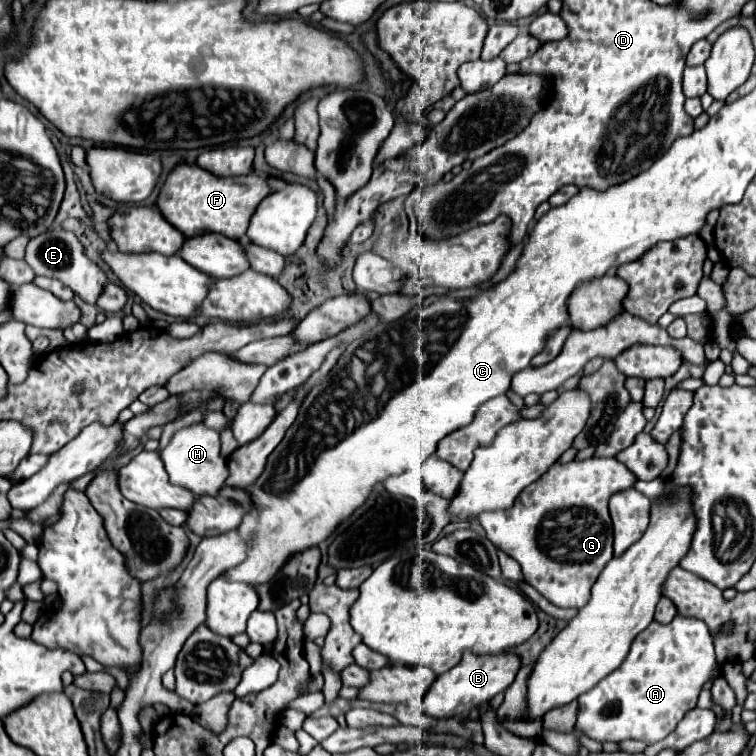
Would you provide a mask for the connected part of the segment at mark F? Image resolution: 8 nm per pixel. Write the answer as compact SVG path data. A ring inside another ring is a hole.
M182 162L174 166L166 182L162 184L156 206L162 212L162 216L172 226L176 226L176 230L180 230L186 238L206 234L206 232L220 232L232 240L240 240L246 234L248 220L254 214L256 206L268 194L270 194L270 188L266 180L256 176L254 172L246 176L220 178L202 170L196 164Z

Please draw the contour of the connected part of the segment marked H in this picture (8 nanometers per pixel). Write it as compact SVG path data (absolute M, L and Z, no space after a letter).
M192 424L178 430L172 442L164 450L160 450L160 456L166 464L170 482L188 488L196 496L218 494L226 478L230 476L230 472L226 470L226 460L220 456L220 434L206 424Z

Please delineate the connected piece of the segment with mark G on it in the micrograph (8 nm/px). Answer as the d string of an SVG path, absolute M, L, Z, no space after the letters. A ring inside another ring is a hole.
M594 456L590 460L572 460L568 464L556 462L546 476L538 478L534 486L528 486L518 494L518 502L514 502L510 510L488 510L486 514L480 514L478 520L490 542L520 564L524 580L544 598L560 608L582 608L590 598L590 588L598 574L614 556L608 498L618 490L630 488L634 480L634 474L616 458Z

